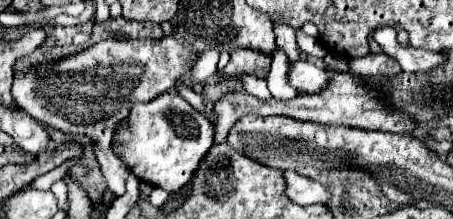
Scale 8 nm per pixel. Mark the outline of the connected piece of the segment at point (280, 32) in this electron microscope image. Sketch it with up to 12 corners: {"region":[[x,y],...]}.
{"region":[[275,27],[275,43],[285,51],[289,67],[301,59],[295,29]]}

